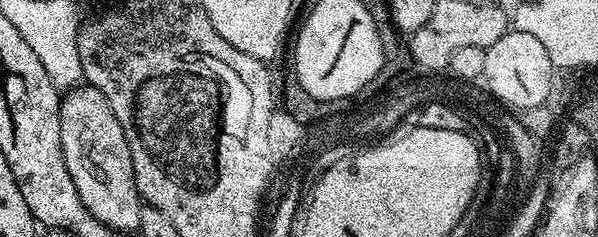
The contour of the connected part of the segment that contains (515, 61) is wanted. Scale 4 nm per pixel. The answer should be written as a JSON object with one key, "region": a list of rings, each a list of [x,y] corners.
{"region":[[[512,28],[486,50],[486,68],[482,82],[492,84],[492,90],[496,90],[503,99],[503,107],[519,112],[547,103],[548,94],[554,89],[552,74],[554,75],[552,61],[541,42],[535,36],[530,36],[530,32]]]}

